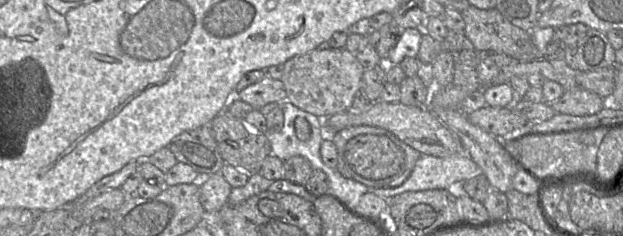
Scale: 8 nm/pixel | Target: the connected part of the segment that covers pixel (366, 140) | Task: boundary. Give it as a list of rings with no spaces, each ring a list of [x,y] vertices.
[[[361,134],[350,139],[344,155],[348,166],[357,174],[358,182],[373,188],[395,188],[403,184],[413,168],[407,167],[407,156],[398,147],[398,142],[394,135]]]

